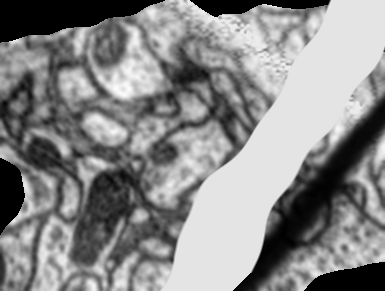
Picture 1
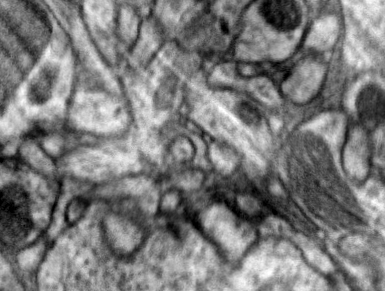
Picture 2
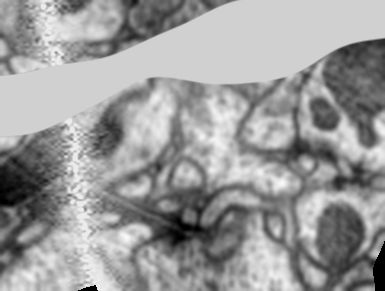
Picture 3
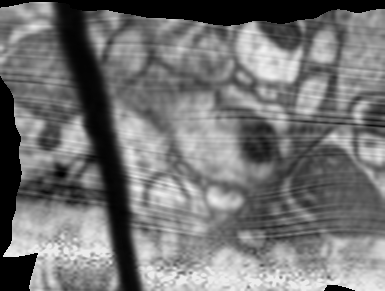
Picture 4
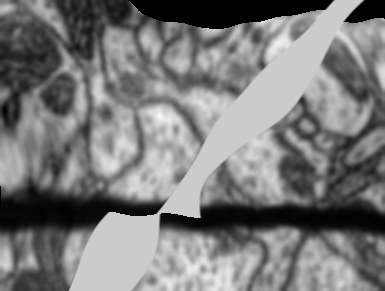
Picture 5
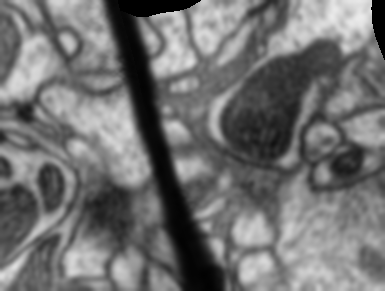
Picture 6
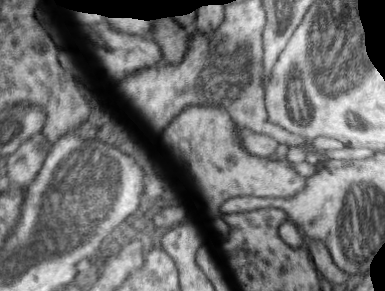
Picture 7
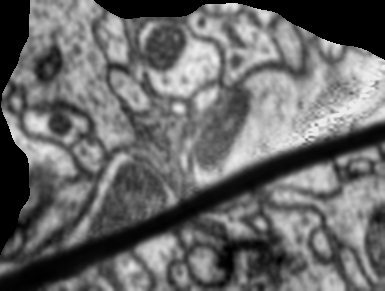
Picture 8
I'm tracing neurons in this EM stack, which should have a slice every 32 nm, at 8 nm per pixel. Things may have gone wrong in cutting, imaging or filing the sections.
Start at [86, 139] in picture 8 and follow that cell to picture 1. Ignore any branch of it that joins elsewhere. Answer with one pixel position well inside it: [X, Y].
[70, 197]

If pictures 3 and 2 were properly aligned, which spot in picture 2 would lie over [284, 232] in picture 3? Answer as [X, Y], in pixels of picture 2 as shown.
[64, 217]

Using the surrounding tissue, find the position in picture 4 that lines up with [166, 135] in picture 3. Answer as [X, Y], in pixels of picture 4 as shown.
[187, 155]

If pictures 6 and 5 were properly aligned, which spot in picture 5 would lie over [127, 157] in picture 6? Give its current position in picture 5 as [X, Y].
[161, 144]

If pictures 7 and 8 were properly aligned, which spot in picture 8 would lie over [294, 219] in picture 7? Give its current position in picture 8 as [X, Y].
[327, 227]

